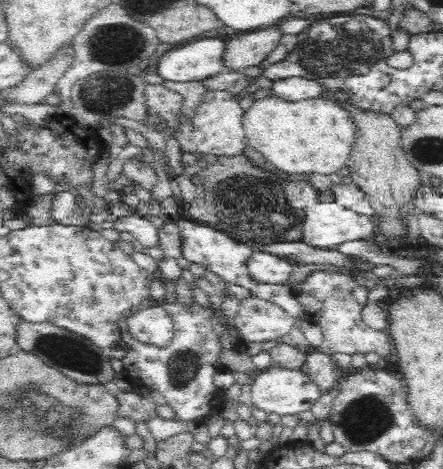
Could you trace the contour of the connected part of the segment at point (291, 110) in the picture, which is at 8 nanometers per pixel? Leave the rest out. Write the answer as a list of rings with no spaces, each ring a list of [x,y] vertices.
[[[319,96],[300,100],[300,102],[284,102],[271,97],[251,103],[250,108],[243,116],[243,127],[246,131],[247,144],[277,170],[282,170],[282,172],[286,172],[286,175],[294,178],[305,177],[312,173],[328,177],[347,166],[355,131],[355,127],[350,122],[349,113],[332,101],[324,100]]]

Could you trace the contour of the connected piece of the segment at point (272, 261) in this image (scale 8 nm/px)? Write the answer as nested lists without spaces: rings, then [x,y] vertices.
[[[257,249],[246,259],[246,271],[256,284],[285,284],[291,276],[293,266],[286,259]]]

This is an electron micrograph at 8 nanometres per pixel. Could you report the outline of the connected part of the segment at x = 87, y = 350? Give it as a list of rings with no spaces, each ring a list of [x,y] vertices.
[[[20,320],[15,328],[17,350],[34,354],[44,364],[62,372],[66,378],[85,385],[103,385],[114,379],[115,371],[109,363],[110,354],[96,348],[90,340],[49,322],[33,323]]]

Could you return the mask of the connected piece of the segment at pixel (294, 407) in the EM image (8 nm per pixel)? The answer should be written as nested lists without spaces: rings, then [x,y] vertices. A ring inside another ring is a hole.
[[[272,366],[261,370],[253,380],[250,389],[249,404],[255,411],[278,416],[297,416],[300,412],[310,410],[310,407],[320,398],[316,385],[304,371],[290,370]]]

